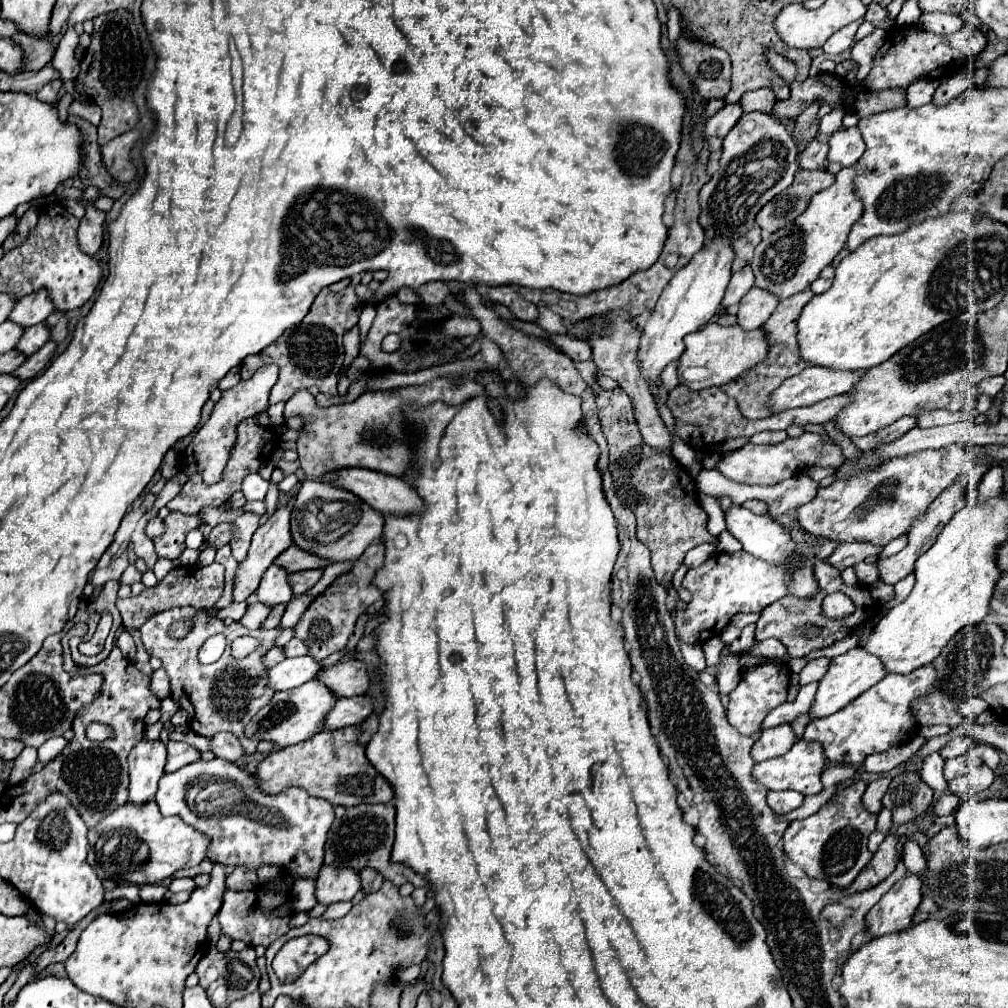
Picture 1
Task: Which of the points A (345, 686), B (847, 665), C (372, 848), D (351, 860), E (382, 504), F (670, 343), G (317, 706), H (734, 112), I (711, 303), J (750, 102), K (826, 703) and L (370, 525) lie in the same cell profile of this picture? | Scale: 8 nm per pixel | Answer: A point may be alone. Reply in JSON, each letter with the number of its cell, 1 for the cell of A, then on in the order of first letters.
{"A":1,"B":2,"C":3,"D":3,"E":4,"F":5,"G":6,"H":7,"I":5,"J":8,"K":2,"L":9}

